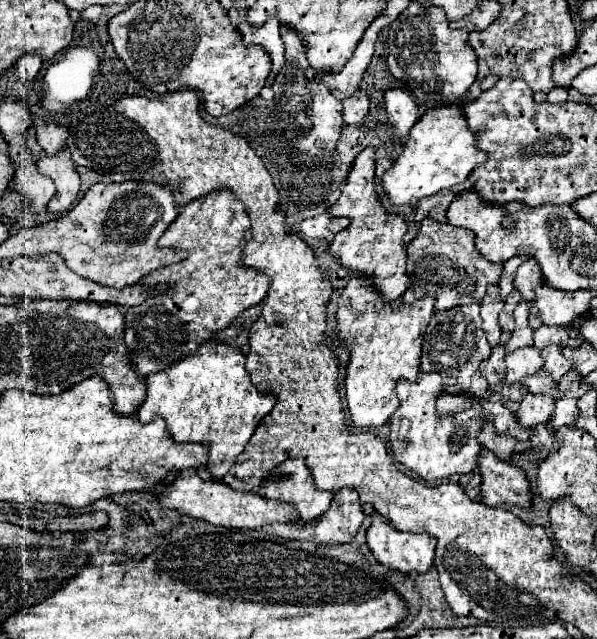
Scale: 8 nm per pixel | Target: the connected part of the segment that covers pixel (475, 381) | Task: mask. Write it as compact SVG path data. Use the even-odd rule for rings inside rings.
M478 370L474 376L472 376L472 386L470 386L470 392L474 394L474 396L480 396L480 398L484 398L484 400L488 400L490 398L490 390L488 390L488 380L482 376L482 372Z

